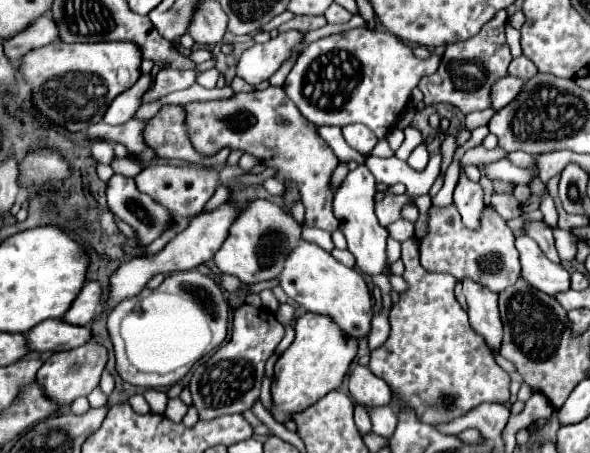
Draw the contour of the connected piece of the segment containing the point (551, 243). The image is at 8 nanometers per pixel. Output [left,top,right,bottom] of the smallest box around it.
[523,222,561,264]

